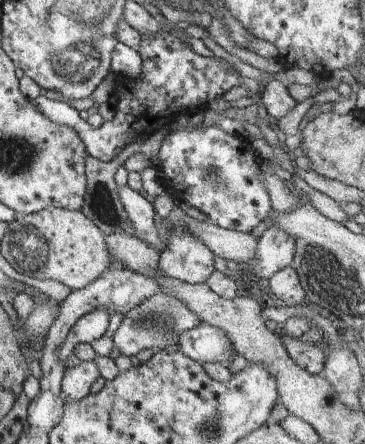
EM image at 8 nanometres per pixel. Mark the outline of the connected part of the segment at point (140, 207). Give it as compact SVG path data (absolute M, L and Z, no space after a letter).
M127 184L119 188L118 194L132 221L136 236L158 250L164 250L167 242L160 238L156 229L159 218L152 200L132 190Z

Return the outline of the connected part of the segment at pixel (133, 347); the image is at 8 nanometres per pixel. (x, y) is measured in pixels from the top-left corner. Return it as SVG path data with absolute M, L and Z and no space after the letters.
M160 289L156 295L152 295L139 307L133 308L124 315L117 332L112 336L114 354L130 358L146 348L155 347L164 350L168 345L177 344L180 333L196 328L200 324L203 322L197 314L190 311L182 301Z

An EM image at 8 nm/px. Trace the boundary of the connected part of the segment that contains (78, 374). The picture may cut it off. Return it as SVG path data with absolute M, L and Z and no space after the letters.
M94 360L80 363L77 367L66 371L61 385L64 404L78 402L87 397L98 377L98 367Z

